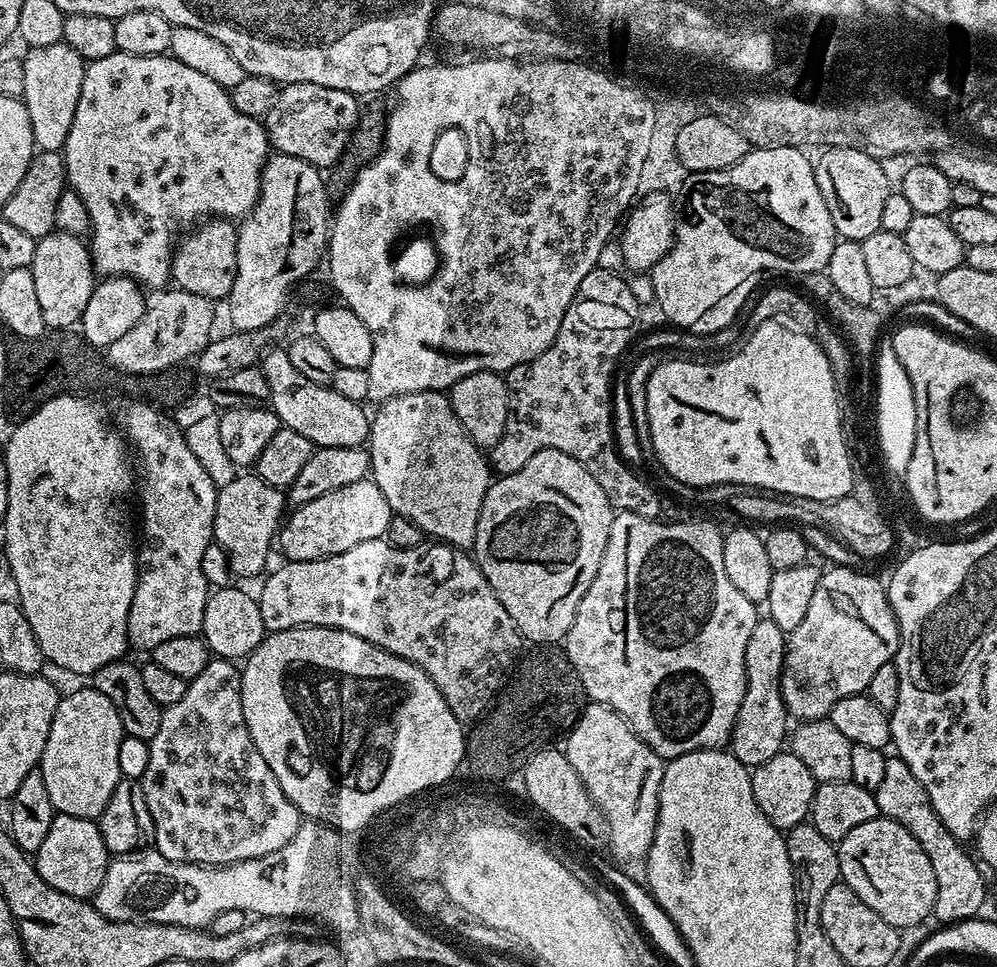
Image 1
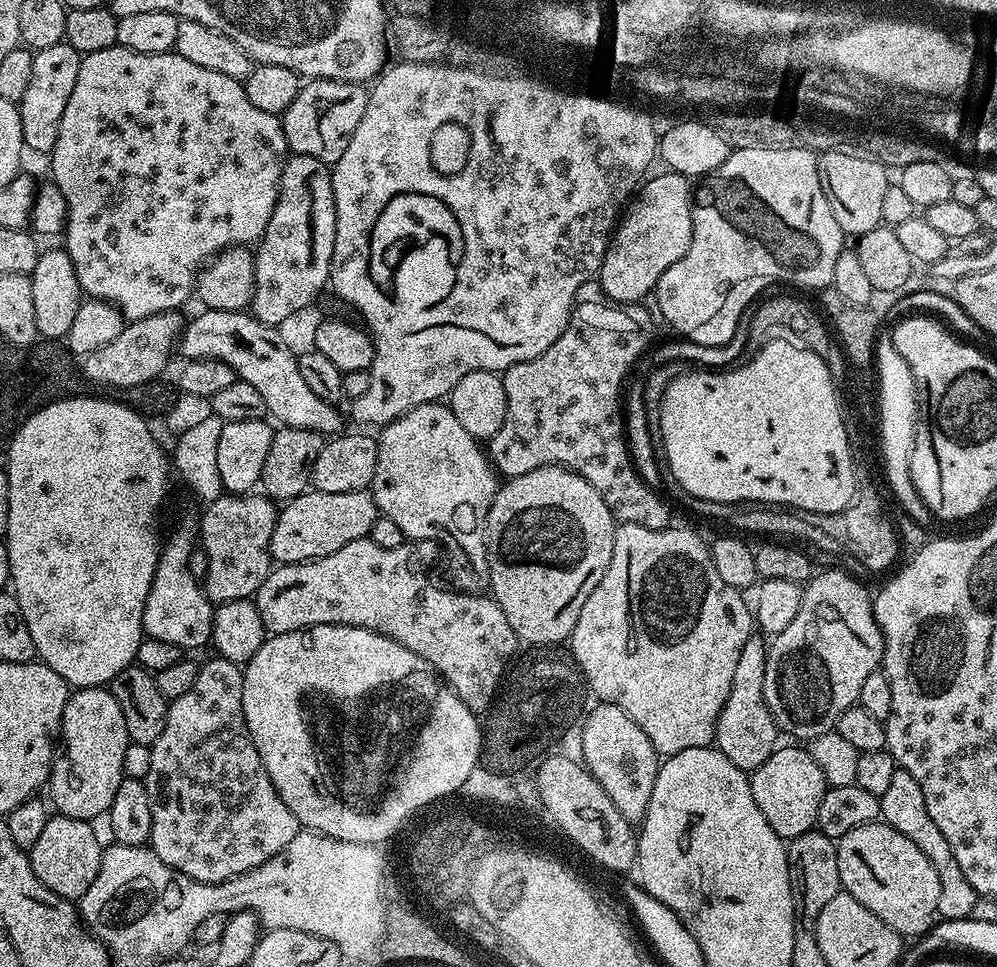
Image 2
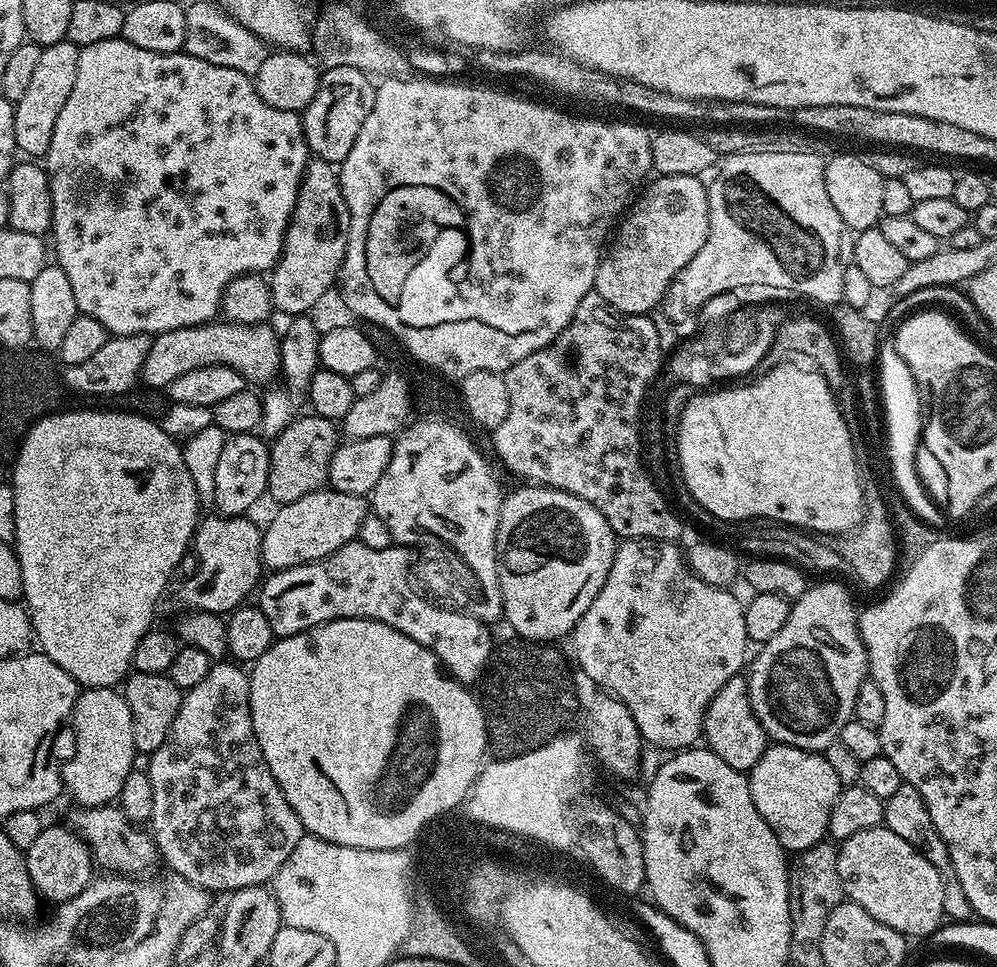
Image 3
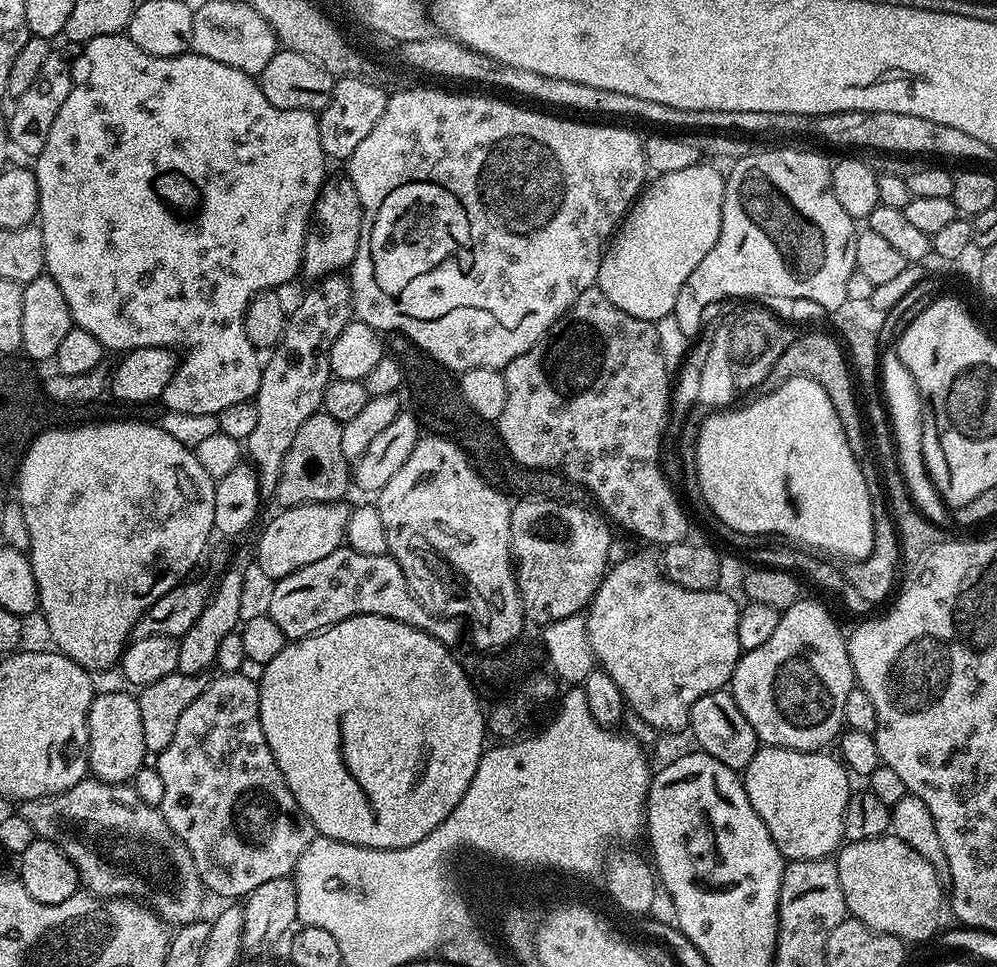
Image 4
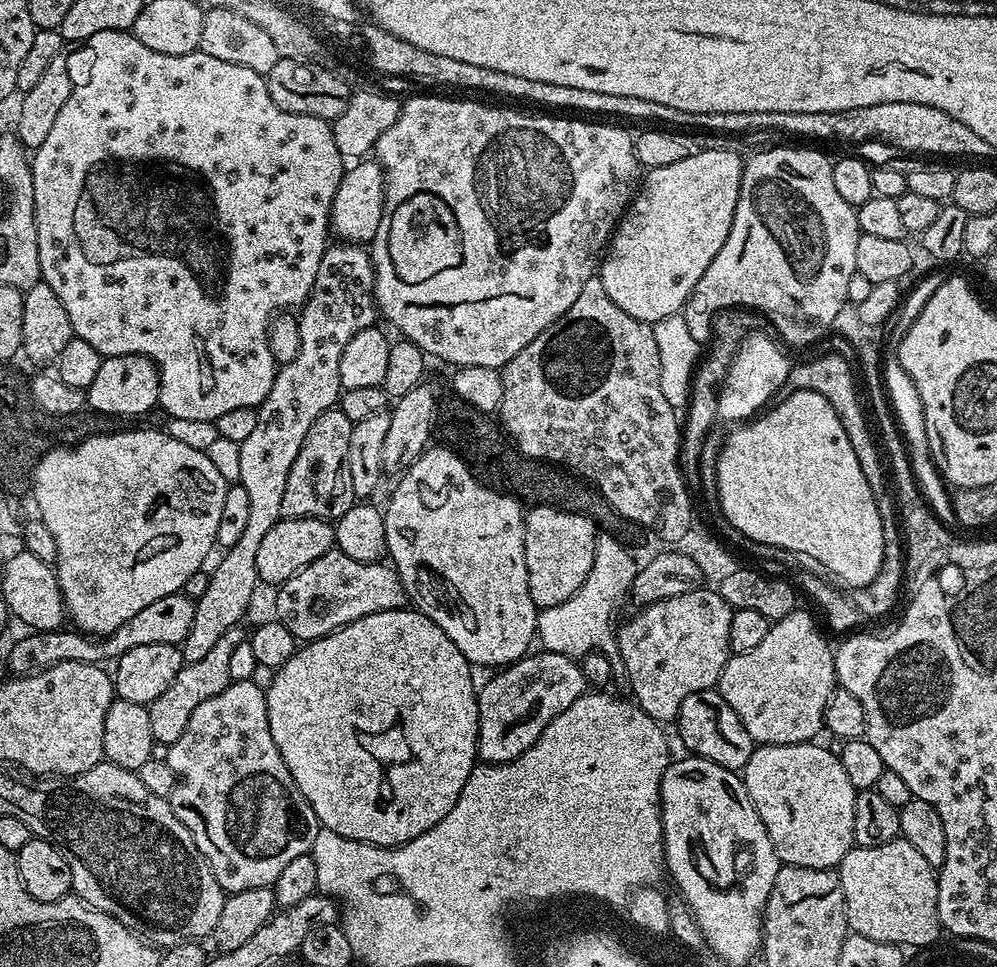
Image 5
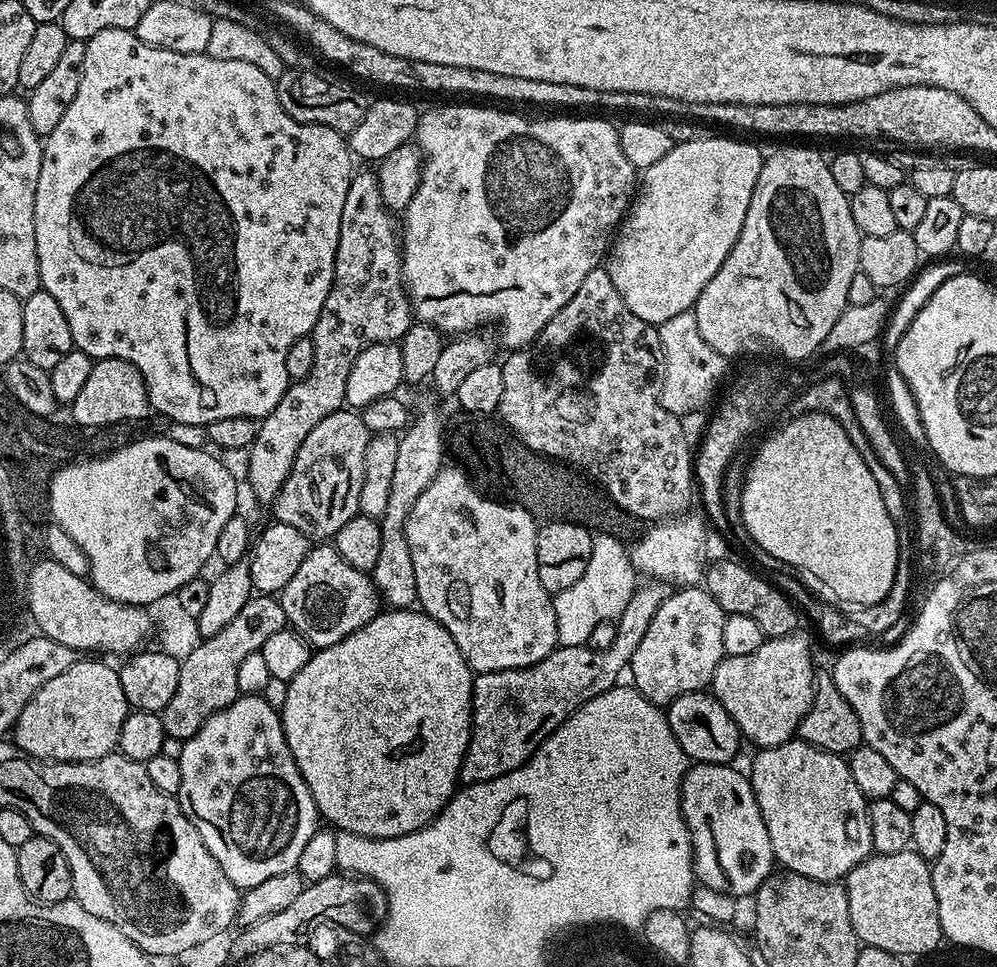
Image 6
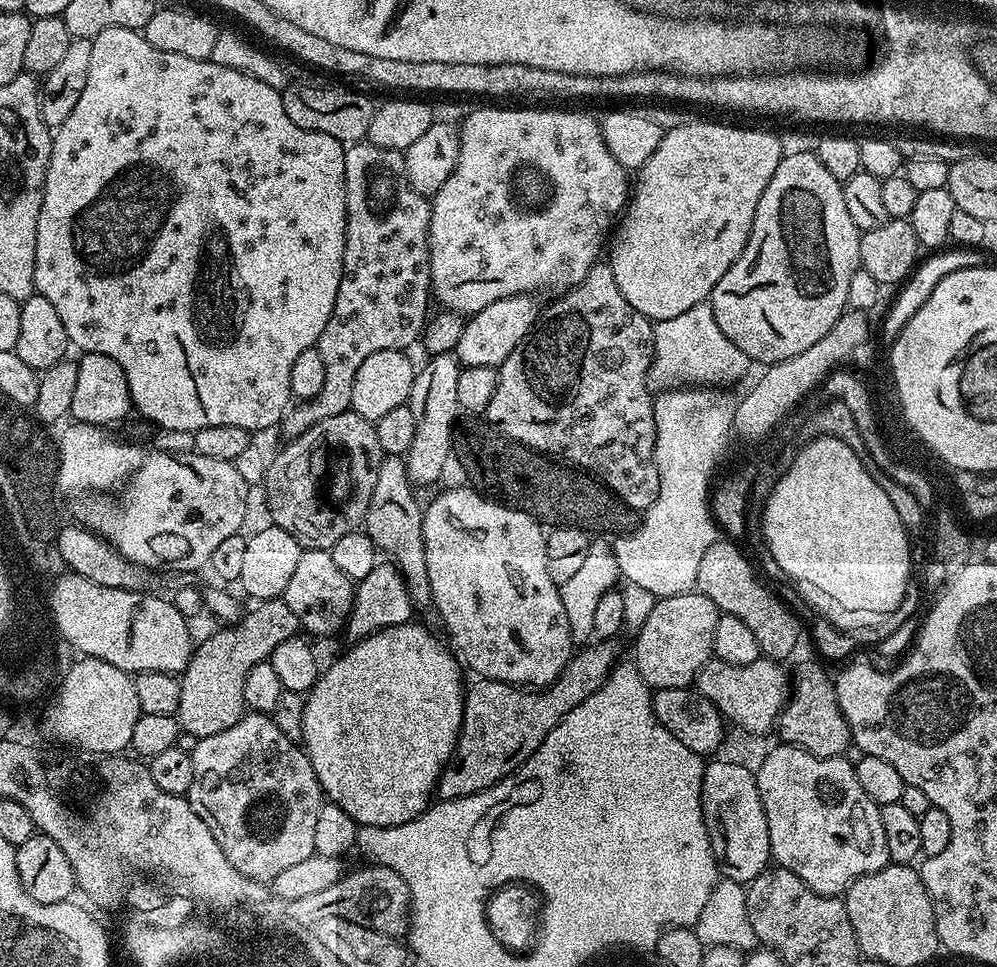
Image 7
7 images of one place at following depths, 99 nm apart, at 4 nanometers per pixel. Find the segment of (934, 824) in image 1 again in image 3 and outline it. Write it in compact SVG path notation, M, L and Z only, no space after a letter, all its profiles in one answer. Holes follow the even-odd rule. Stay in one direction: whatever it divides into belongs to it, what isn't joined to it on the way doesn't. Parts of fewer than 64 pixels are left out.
M902 783L898 786L895 794L890 794L890 798L884 801L884 822L883 827L894 830L898 838L906 838L934 870L942 878L942 906L944 907L945 917L949 921L971 921L974 913L970 906L970 901L966 898L966 893L962 891L962 882L958 882L958 874L954 874L954 862L950 862L950 850L946 850L946 842L942 842L942 834L934 830L934 821L930 818L930 810L926 810L926 802L914 786Z

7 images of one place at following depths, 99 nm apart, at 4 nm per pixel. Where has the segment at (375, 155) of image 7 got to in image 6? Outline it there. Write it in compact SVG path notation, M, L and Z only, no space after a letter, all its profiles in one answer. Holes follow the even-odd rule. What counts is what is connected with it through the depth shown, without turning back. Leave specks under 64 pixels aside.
M357 171L353 175L350 182L350 190L346 194L346 206L342 206L342 226L340 227L340 241L338 242L338 250L336 251L336 261L334 262L334 279L332 279L332 289L330 294L326 294L326 306L322 306L322 314L318 314L318 322L312 328L310 339L314 346L314 367L311 368L310 374L306 374L306 378L301 380L293 380L289 383L287 390L282 394L282 402L278 402L278 406L274 406L274 410L270 410L270 414L266 414L263 420L259 421L260 429L254 438L251 448L248 449L250 454L250 470L246 481L247 487L252 487L252 492L261 500L262 503L271 505L275 501L276 496L282 490L282 486L286 482L286 478L290 474L290 470L294 466L294 458L298 454L298 450L302 446L302 442L306 442L306 434L310 434L310 430L314 430L314 426L318 426L318 422L322 422L322 418L326 418L330 414L341 411L345 407L344 399L346 398L346 378L350 378L350 366L354 366L354 358L358 358L358 354L371 344L390 344L399 342L406 334L406 330L414 322L414 313L412 311L412 303L408 300L408 293L404 290L402 277L400 274L400 257L402 255L402 232L398 227L398 220L392 216L387 204L384 202L384 196L380 193L380 182L375 171L360 172Z

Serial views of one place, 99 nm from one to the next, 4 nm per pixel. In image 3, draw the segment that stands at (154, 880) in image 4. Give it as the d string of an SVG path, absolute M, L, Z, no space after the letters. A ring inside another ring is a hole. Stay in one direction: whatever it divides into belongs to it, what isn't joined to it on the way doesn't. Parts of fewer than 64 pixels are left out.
M105 806L103 808L81 808L75 809L76 813L70 821L71 827L77 836L84 841L92 850L93 861L104 867L103 871L108 874L148 874L155 864L158 864L158 853L156 843L152 841L147 831L141 830L132 821L126 818L126 814L118 806Z

